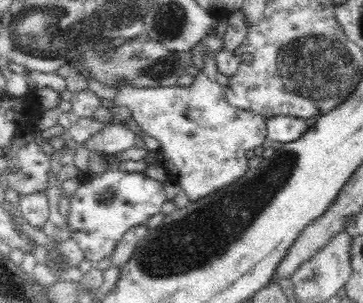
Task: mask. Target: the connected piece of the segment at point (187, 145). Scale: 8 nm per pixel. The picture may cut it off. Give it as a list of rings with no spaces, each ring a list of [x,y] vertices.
[[[211,58],[206,60],[205,67],[195,77],[193,84],[187,87],[134,88],[121,86],[121,82],[118,82],[120,86],[116,86],[117,97],[113,102],[116,106],[126,106],[132,111],[132,119],[138,123],[144,136],[158,140],[161,166],[167,172],[167,180],[181,186],[182,193],[188,196],[190,202],[196,202],[239,179],[250,168],[248,154],[261,146],[264,138],[267,138],[267,119],[228,103],[224,88],[216,81],[216,73],[217,63]]]

